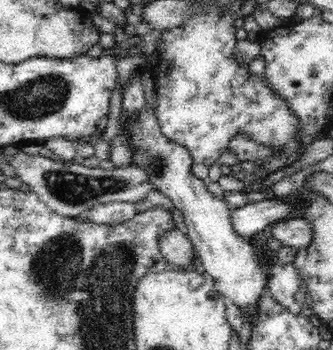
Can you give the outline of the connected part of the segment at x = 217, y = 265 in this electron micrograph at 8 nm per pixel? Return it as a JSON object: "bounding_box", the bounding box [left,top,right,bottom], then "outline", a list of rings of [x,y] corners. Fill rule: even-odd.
{"bounding_box":[120,108,268,322],"outline":[[[152,108],[142,112],[134,112],[127,116],[121,112],[120,130],[128,135],[128,143],[132,143],[132,163],[148,169],[148,179],[154,188],[166,194],[176,208],[182,211],[184,221],[188,225],[186,236],[193,242],[197,256],[201,258],[201,271],[209,274],[215,282],[216,290],[239,306],[243,316],[252,322],[256,316],[256,300],[266,294],[268,274],[257,260],[255,248],[247,239],[242,239],[232,230],[231,209],[226,201],[219,200],[206,190],[206,180],[194,178],[190,172],[193,158],[191,152],[170,140],[161,132],[157,116]]]}

